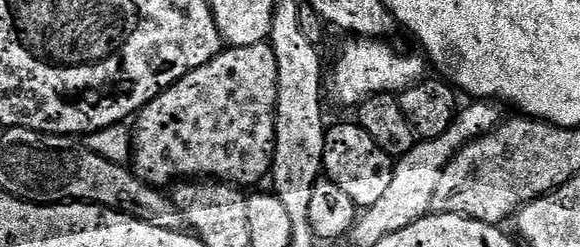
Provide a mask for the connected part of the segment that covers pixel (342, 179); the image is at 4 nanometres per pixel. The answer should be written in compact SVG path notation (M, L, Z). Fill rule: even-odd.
M360 122L333 124L326 132L324 172L350 194L359 209L375 205L394 180L396 160Z

